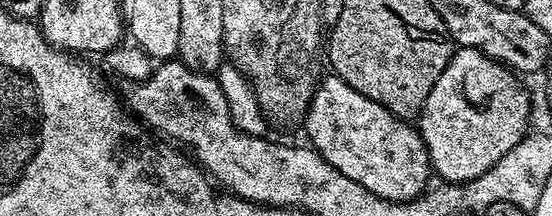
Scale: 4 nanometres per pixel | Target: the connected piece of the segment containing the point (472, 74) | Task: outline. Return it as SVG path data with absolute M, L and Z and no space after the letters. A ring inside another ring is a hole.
M457 46L453 50L452 60L442 69L442 77L434 81L434 89L430 89L430 97L426 97L418 116L418 130L428 150L431 170L435 174L437 171L444 183L468 183L482 177L486 169L502 161L502 157L529 134L528 114L532 111L532 103L515 78L519 79L504 64L478 49Z

